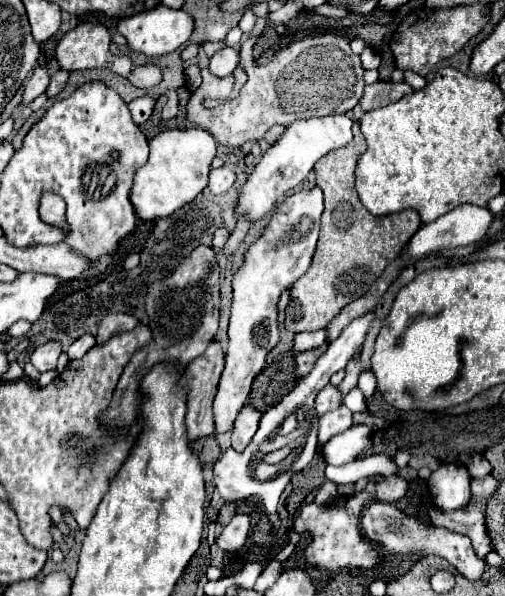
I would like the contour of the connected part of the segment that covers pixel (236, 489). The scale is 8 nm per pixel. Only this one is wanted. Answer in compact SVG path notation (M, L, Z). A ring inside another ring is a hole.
M367 313L367 315L359 317L359 321L353 321L353 323L339 335L339 339L333 339L333 341L329 343L327 351L317 359L313 371L311 371L309 375L305 375L305 377L295 385L295 389L293 389L287 397L283 397L283 401L281 401L279 405L275 405L275 407L271 407L267 413L263 413L261 423L259 423L259 429L257 429L257 433L255 433L255 437L253 437L253 441L249 443L249 447L247 447L243 453L237 453L235 449L229 447L229 449L215 461L215 469L213 469L215 485L217 485L217 489L219 489L219 493L221 493L221 497L223 497L225 501L253 499L253 501L261 501L261 505L267 505L267 509L273 509L271 505L275 505L275 509L277 509L279 497L281 497L281 493L285 491L287 483L291 481L291 475L297 473L297 471L301 471L301 469L305 469L305 467L311 463L313 455L317 453L317 411L315 411L315 397L317 397L317 393L329 383L331 375L337 373L339 369L345 369L345 365L347 365L347 361L353 357L353 353L363 347L365 333L367 333L367 327L371 325L371 321L373 321L373 313ZM291 413L295 413L295 417L297 417L297 429L295 429L297 433L293 431L291 435L281 437L281 435L279 435L279 429L281 429L281 425L285 423L285 419L287 419Z

